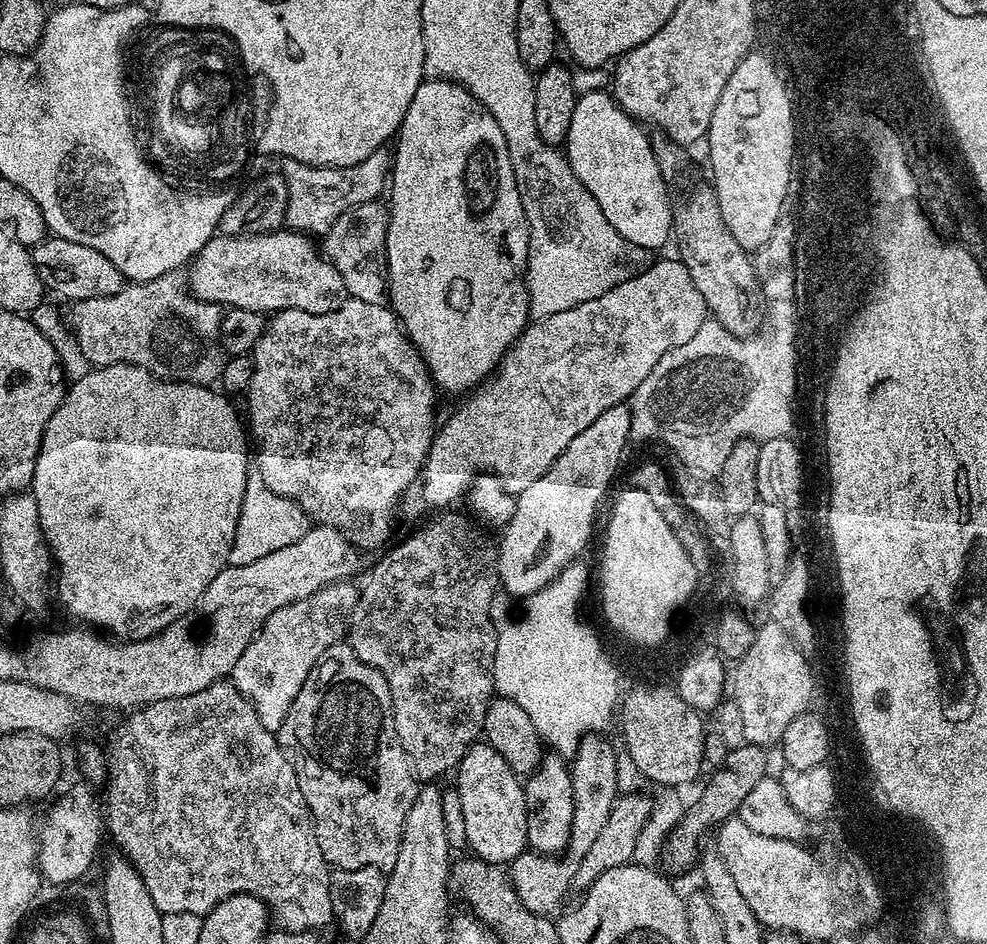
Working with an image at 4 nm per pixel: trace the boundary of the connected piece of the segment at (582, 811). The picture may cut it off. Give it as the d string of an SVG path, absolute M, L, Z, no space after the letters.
M589 734L582 738L578 746L576 755L571 761L572 785L574 786L574 822L570 832L570 842L563 853L554 856L544 856L540 852L526 850L518 858L510 861L510 879L512 889L518 894L522 906L539 916L551 917L552 911L564 900L564 895L572 888L572 879L582 862L586 858L591 844L597 840L598 834L602 831L602 826L606 826L606 818L610 818L610 810L616 805L620 787L618 786L618 766L616 765L617 749L612 749L612 744L604 734Z

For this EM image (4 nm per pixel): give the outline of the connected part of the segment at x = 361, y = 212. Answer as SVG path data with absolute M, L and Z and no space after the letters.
M373 202L364 205L354 206L352 209L346 210L341 214L336 221L334 221L328 228L327 232L323 233L322 240L324 240L324 248L322 244L322 252L326 257L328 263L334 265L338 270L338 274L342 274L342 282L346 286L349 297L354 300L361 300L362 302L370 302L371 304L384 304L388 294L388 255L386 254L386 234L388 233L388 210L383 203Z

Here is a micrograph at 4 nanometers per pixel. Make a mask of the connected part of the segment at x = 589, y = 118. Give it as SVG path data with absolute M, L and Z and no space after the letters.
M611 91L583 93L577 99L574 118L570 118L568 139L562 148L573 174L594 194L602 206L606 222L633 249L660 248L673 235L674 200L668 197L669 181L664 179L649 133L644 133L632 117L626 115Z

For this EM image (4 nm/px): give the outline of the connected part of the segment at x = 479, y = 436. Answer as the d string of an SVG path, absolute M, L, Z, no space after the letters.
M672 258L672 260L660 260L657 264L650 265L645 272L640 272L637 276L630 277L629 280L628 277L621 279L620 283L610 290L606 290L606 294L602 294L598 298L590 298L586 302L582 302L570 310L562 310L558 314L533 319L524 329L523 334L513 342L512 349L501 358L500 365L496 367L495 372L465 399L469 400L445 424L443 421L439 425L436 437L432 439L428 456L424 460L422 479L413 483L406 493L402 504L403 515L405 512L408 516L418 516L427 508L444 510L455 505L452 503L459 496L461 499L471 488L473 480L481 474L497 476L507 492L519 494L522 490L526 490L526 486L538 482L538 478L542 478L542 474L546 474L546 470L550 470L554 466L554 462L562 454L562 450L566 450L566 446L570 446L570 442L574 442L574 438L578 438L578 434L582 434L582 430L586 430L586 426L590 426L590 422L594 422L594 418L598 418L598 414L602 414L602 410L610 410L610 406L625 403L632 393L638 390L638 386L642 386L642 378L646 378L646 374L650 374L650 370L654 370L654 366L658 366L662 354L682 346L682 342L690 342L690 338L694 338L694 334L698 334L698 330L706 323L709 316L708 307L704 305L702 294L698 294L698 286L694 286L686 266L680 263L679 259Z

